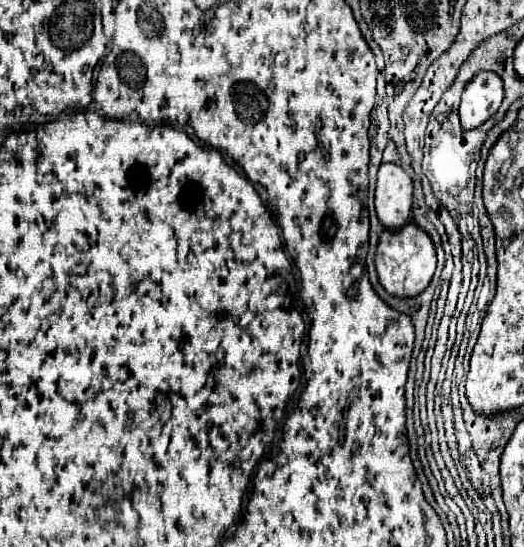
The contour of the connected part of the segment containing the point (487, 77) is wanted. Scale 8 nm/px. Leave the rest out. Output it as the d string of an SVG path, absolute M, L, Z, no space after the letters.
M494 72L476 74L464 94L460 104L460 122L464 130L472 130L484 124L490 116L494 116L504 98L502 78Z

